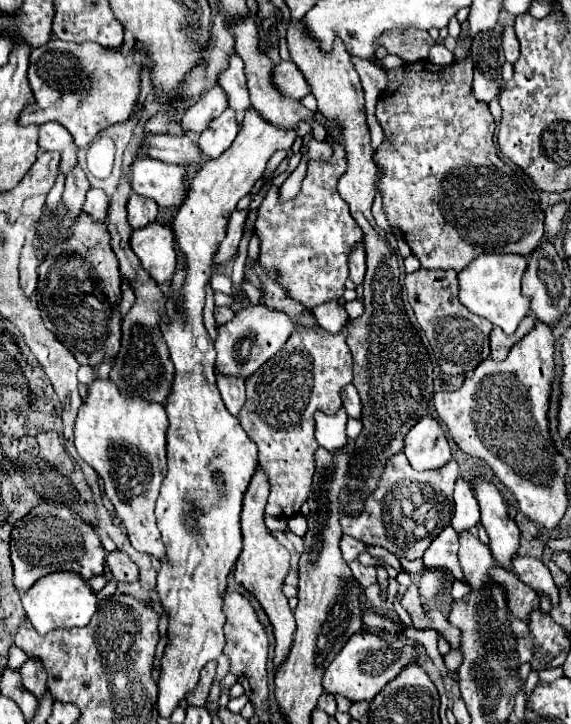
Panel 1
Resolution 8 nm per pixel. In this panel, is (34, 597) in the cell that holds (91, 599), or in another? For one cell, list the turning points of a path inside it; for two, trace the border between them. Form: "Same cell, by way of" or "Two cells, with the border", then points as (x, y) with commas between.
Same cell, by way of (62, 599)

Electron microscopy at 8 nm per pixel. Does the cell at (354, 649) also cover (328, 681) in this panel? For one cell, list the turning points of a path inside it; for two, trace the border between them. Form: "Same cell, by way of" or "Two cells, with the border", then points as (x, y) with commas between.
Same cell, by way of (331, 687)

